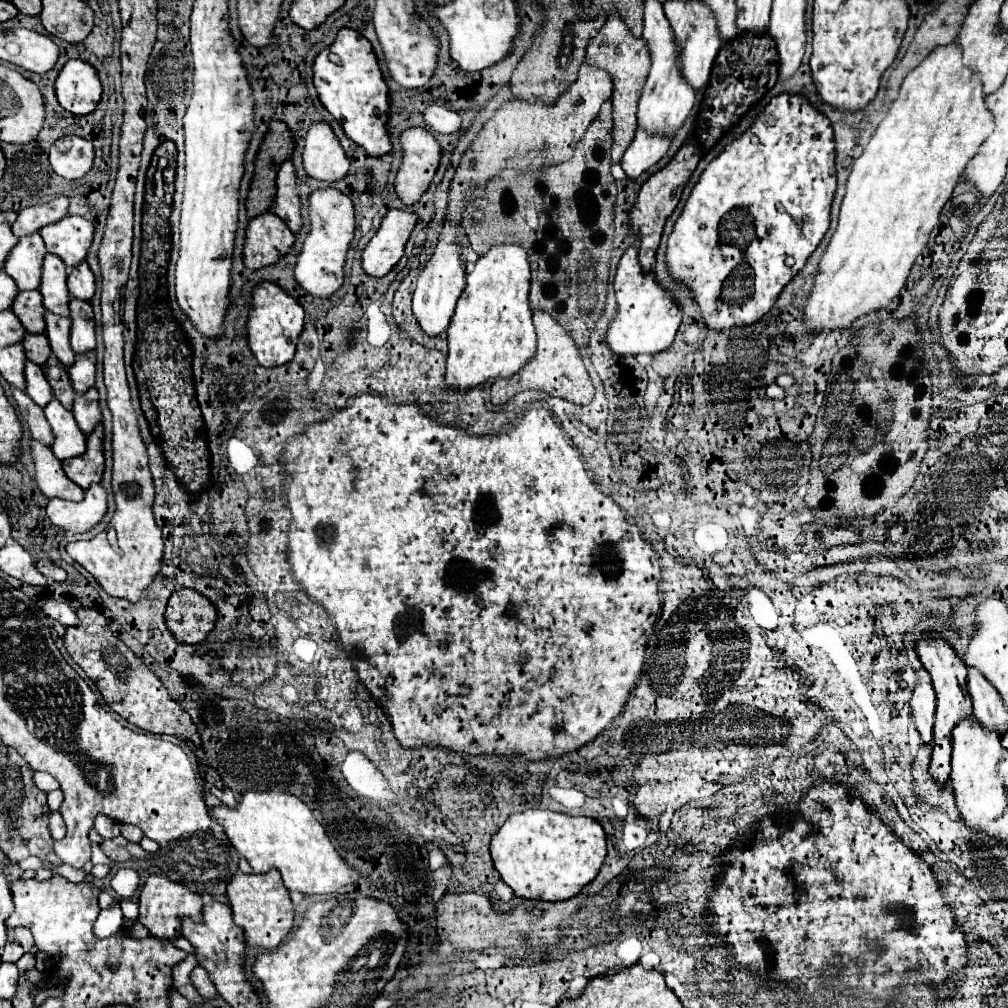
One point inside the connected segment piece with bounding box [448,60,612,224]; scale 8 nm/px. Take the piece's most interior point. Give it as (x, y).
(521, 134)

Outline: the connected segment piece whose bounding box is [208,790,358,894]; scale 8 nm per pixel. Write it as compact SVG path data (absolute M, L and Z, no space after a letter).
M246 790L234 808L220 804L208 810L212 820L224 828L238 854L248 860L252 870L260 874L276 868L288 890L298 890L302 894L332 894L358 878L356 870L340 858L308 806L288 792Z

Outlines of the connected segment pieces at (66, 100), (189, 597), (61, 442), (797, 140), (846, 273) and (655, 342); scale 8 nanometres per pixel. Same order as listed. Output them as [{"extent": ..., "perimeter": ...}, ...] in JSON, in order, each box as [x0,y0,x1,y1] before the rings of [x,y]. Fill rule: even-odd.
[{"extent":[56,60,102,114],"perimeter":[[[68,60],[56,78],[56,98],[72,114],[90,114],[102,94],[96,70],[84,60]]]},{"extent":[166,588,216,642],"perimeter":[[[180,588],[168,600],[166,624],[178,642],[204,642],[214,630],[216,618],[214,604],[194,588]]]},{"extent":[44,400,86,460],"perimeter":[[[50,400],[44,408],[44,414],[54,432],[54,442],[50,446],[54,456],[60,460],[80,456],[86,450],[86,436],[80,432],[74,414],[62,408],[58,400]]]},{"extent":[666,94,836,332],"perimeter":[[[780,94],[776,98],[772,98],[772,102],[764,108],[764,112],[754,120],[754,124],[738,138],[734,140],[732,144],[728,144],[724,148],[724,152],[714,158],[710,162],[710,166],[702,172],[698,184],[694,186],[680,218],[676,220],[676,226],[668,238],[668,250],[666,250],[666,266],[668,266],[668,272],[672,274],[674,280],[678,280],[680,284],[684,284],[694,302],[698,304],[700,312],[702,312],[702,320],[704,320],[704,326],[708,330],[714,330],[714,332],[728,332],[732,328],[746,328],[754,322],[758,322],[776,302],[776,298],[780,296],[780,292],[784,290],[784,286],[794,278],[794,274],[798,274],[804,266],[804,262],[808,260],[808,256],[816,250],[816,246],[820,244],[820,240],[824,238],[826,230],[828,230],[828,224],[830,224],[830,204],[832,204],[832,198],[834,198],[834,190],[836,190],[836,170],[834,170],[834,134],[832,134],[832,124],[830,120],[820,114],[818,110],[814,110],[810,106],[810,102],[800,96],[800,94]],[[792,256],[794,258],[794,266],[786,266],[786,258]],[[728,278],[734,278],[734,296],[732,298],[726,298],[724,294],[724,284]]]},{"extent":[804,42,994,332],"perimeter":[[[958,42],[936,48],[904,78],[898,98],[892,102],[862,156],[852,166],[840,208],[838,228],[820,260],[814,290],[804,306],[808,332],[848,328],[858,316],[888,306],[892,298],[898,296],[914,260],[928,244],[930,232],[938,224],[940,212],[950,200],[966,164],[994,130],[992,112],[988,112],[984,100],[986,94],[978,76],[970,68],[962,66]]]},{"extent":[604,244,682,358],"perimeter":[[[634,244],[620,258],[616,278],[614,278],[618,310],[604,336],[608,348],[622,358],[628,358],[628,356],[636,358],[638,354],[656,356],[656,354],[668,350],[676,338],[676,332],[680,328],[680,316],[682,316],[680,308],[674,304],[672,296],[656,284],[654,276],[642,274],[636,250],[638,248]]]}]

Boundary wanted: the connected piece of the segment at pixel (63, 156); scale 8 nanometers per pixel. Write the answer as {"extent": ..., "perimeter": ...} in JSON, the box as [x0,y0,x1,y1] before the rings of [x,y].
{"extent":[50,134,94,180],"perimeter":[[[66,134],[54,142],[50,148],[50,166],[52,170],[68,180],[82,178],[90,168],[94,160],[94,146],[74,134]]]}

